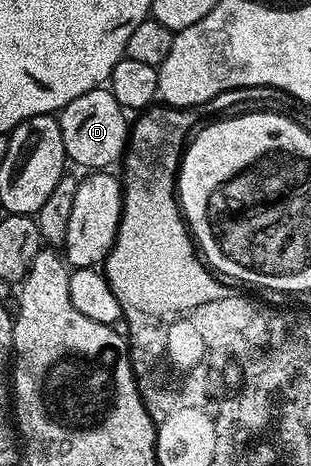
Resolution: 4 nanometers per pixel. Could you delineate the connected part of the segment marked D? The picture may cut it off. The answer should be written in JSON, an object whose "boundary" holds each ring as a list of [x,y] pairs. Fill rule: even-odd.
{"boundary":[[[103,86],[74,97],[58,113],[62,129],[62,145],[65,156],[84,169],[108,169],[111,163],[119,164],[128,146],[130,119],[124,108],[114,101],[114,97]]]}

